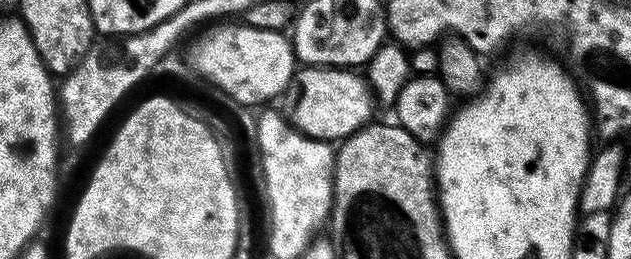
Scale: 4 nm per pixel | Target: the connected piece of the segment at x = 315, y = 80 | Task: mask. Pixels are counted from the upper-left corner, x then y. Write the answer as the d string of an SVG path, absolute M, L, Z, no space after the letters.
M301 66L296 69L291 85L293 109L287 112L294 128L317 140L337 142L355 133L370 121L375 109L368 81L350 69Z

